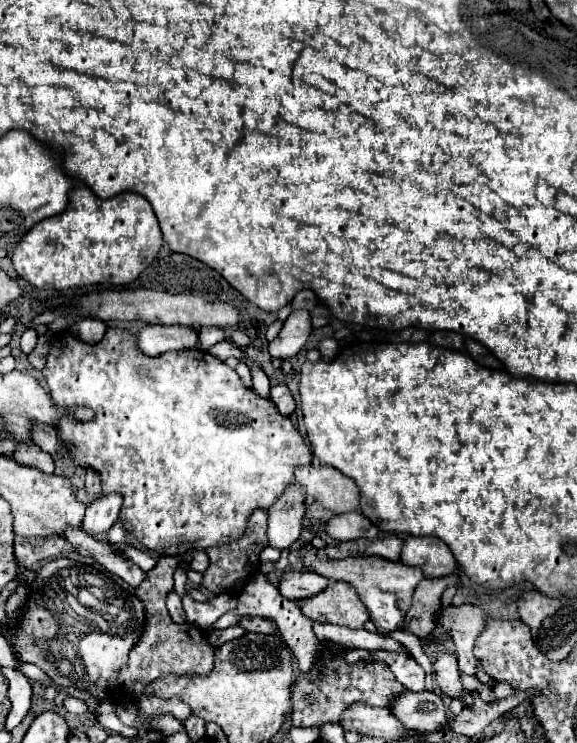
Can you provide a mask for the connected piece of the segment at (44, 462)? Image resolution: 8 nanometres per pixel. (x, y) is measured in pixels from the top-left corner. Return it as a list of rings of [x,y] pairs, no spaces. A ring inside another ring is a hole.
[[[18,444],[14,450],[14,458],[16,458],[16,462],[20,462],[24,466],[34,466],[34,468],[48,472],[48,474],[54,472],[52,456],[42,452],[36,444]]]

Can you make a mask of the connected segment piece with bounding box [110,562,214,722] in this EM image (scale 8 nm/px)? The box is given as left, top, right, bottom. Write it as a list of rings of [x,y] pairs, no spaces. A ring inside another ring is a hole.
[[[156,564],[148,574],[146,580],[136,588],[136,596],[142,600],[144,608],[146,608],[146,630],[142,632],[138,644],[134,644],[134,648],[130,650],[128,662],[122,666],[122,672],[118,672],[118,688],[114,688],[114,692],[110,692],[110,696],[114,696],[114,700],[122,700],[122,692],[124,694],[134,694],[134,704],[138,708],[138,714],[144,720],[152,720],[156,716],[162,714],[170,714],[176,720],[186,720],[188,716],[192,716],[192,710],[188,704],[172,698],[172,700],[162,700],[162,698],[154,698],[154,696],[146,696],[144,686],[150,684],[152,680],[160,678],[162,674],[210,674],[214,668],[214,648],[208,644],[208,636],[204,636],[204,632],[200,628],[194,628],[192,624],[174,624],[168,610],[166,610],[166,596],[168,592],[174,588],[174,580],[172,580],[172,566],[168,564]]]

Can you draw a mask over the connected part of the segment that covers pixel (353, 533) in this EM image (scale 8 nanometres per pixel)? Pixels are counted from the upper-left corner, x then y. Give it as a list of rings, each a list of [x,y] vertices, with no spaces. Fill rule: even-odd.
[[[346,512],[340,516],[334,516],[328,524],[328,534],[336,540],[358,540],[368,538],[374,540],[380,536],[380,530],[360,512]]]

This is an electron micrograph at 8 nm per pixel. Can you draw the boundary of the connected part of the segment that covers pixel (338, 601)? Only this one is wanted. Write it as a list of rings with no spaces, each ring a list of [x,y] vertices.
[[[334,582],[330,588],[310,600],[296,602],[300,612],[318,622],[340,624],[348,628],[362,628],[368,620],[368,610],[356,596],[354,588],[346,582]]]

